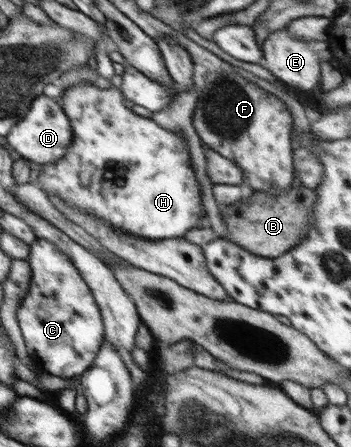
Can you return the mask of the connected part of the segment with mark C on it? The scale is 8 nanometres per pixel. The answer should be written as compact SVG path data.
M37 238L29 259L31 283L17 310L27 352L41 372L65 379L81 375L96 358L105 340L103 318L86 281L75 264L55 244Z

